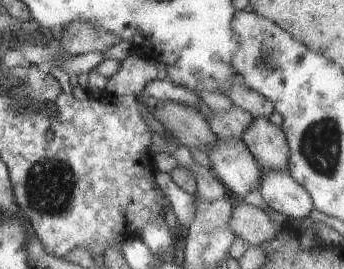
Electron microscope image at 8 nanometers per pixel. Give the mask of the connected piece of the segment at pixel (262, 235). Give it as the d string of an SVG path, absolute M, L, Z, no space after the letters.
M235 201L227 228L234 238L248 245L258 245L275 237L278 226L261 209Z

